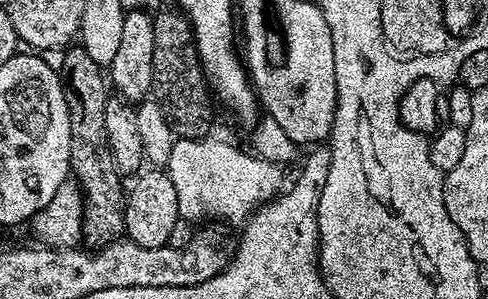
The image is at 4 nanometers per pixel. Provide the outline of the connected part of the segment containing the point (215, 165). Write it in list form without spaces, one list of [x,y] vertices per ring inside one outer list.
[[[185,137],[174,142],[165,171],[173,179],[177,191],[179,216],[192,223],[228,221],[236,227],[242,226],[260,205],[279,196],[284,188],[284,170],[252,155],[246,148],[238,149],[227,141],[211,140]]]

